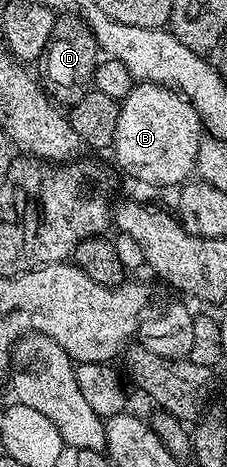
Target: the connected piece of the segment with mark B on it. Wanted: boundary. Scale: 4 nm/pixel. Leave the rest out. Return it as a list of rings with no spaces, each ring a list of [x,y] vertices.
[[[147,82],[133,83],[130,94],[119,103],[114,151],[121,170],[156,188],[183,185],[195,173],[202,139],[202,121],[193,104],[175,88]]]

